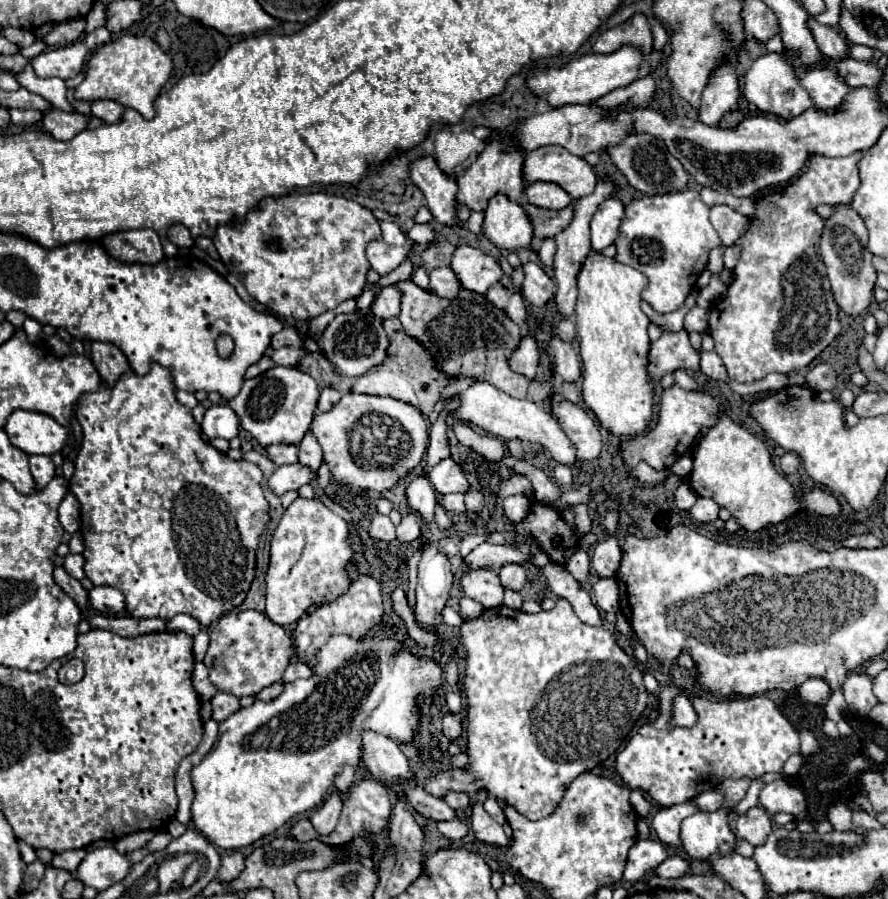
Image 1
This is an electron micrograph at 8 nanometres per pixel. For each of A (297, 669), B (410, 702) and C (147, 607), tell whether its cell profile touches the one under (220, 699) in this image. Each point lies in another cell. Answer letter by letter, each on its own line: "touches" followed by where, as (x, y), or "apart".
A: apart
B: touches (230, 715)
C: apart

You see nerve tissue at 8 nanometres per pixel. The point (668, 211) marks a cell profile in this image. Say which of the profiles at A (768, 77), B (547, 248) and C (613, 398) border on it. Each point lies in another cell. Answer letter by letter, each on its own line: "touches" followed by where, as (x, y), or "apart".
A: apart
B: apart
C: touches (639, 271)

